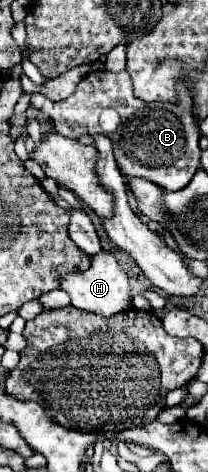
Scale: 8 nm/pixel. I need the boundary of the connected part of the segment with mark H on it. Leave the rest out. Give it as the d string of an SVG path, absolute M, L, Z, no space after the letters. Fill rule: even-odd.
M100 252L92 258L92 266L84 272L72 272L72 274L64 274L60 278L60 288L64 292L68 292L70 296L70 304L78 310L86 310L86 312L94 312L94 314L102 314L102 316L114 316L118 312L124 312L132 306L132 298L130 298L130 280L128 274L124 272L124 268L116 262L114 254L110 252Z

